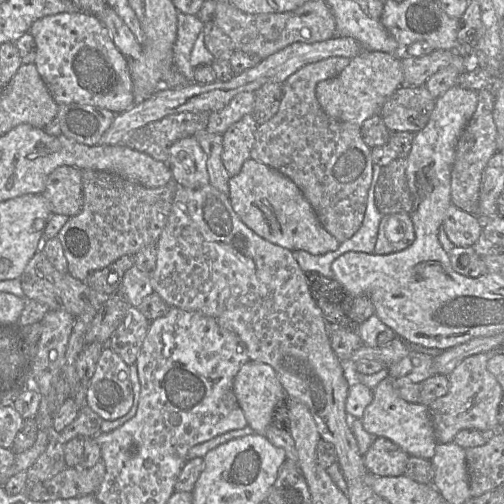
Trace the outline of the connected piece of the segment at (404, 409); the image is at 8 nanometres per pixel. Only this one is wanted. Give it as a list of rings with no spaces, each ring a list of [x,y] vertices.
[[[388,377],[376,385],[372,392],[372,401],[360,418],[364,430],[376,437],[389,439],[409,456],[431,460],[438,442],[435,438],[428,406],[403,400]]]

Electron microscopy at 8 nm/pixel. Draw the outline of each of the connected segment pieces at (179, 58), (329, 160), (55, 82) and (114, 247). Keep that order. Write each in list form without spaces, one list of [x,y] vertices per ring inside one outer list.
[[[177,14],[177,37],[173,46],[174,64],[188,81],[194,82],[194,68],[190,64],[190,54],[204,24],[196,15]]]
[[[340,56],[329,57],[318,62],[307,64],[301,69],[299,69],[297,72],[295,72],[293,75],[288,77],[287,80],[282,83],[283,96],[277,113],[268,122],[258,125],[254,134],[255,142],[250,152],[251,159],[259,161],[265,164],[266,166],[275,169],[281,174],[287,176],[300,189],[304,197],[312,206],[320,224],[328,233],[330,233],[340,243],[350,239],[358,231],[363,221],[367,205],[368,190],[370,188],[373,177],[374,163],[372,161],[371,148],[367,144],[365,144],[365,142],[362,139],[360,126],[349,122],[338,121],[336,119],[329,117],[323,111],[317,100],[316,87],[319,82],[333,78],[340,74],[341,71],[350,63],[350,60],[351,59],[347,57]]]
[[[83,11],[47,15],[34,21],[28,31],[36,43],[34,64],[49,93],[58,105],[79,103],[106,108],[118,114],[134,102],[128,60],[114,45],[110,33],[96,15]]]
[[[94,169],[82,171],[83,208],[75,216],[69,217],[57,237],[62,245],[68,263],[69,274],[85,281],[88,276],[124,255],[135,255],[145,246],[156,244],[165,228],[172,209],[175,182],[172,180],[159,188],[147,188],[119,175]]]

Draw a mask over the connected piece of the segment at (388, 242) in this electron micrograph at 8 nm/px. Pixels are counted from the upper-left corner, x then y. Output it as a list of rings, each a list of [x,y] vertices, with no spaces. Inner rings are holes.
[[[395,213],[384,215],[380,221],[374,254],[385,255],[403,250],[415,240],[410,215]]]

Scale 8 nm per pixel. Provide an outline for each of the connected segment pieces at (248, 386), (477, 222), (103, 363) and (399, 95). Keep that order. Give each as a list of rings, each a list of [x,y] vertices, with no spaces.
[[[245,363],[234,378],[233,391],[247,426],[257,434],[264,435],[277,407],[286,405],[284,388],[274,368],[265,363]]]
[[[453,204],[446,210],[442,227],[455,246],[469,247],[483,242],[483,221]]]
[[[104,346],[89,382],[85,405],[104,421],[126,415],[133,404],[130,368],[110,347]]]
[[[401,86],[384,103],[380,115],[390,132],[417,133],[429,121],[436,99],[423,86]]]

